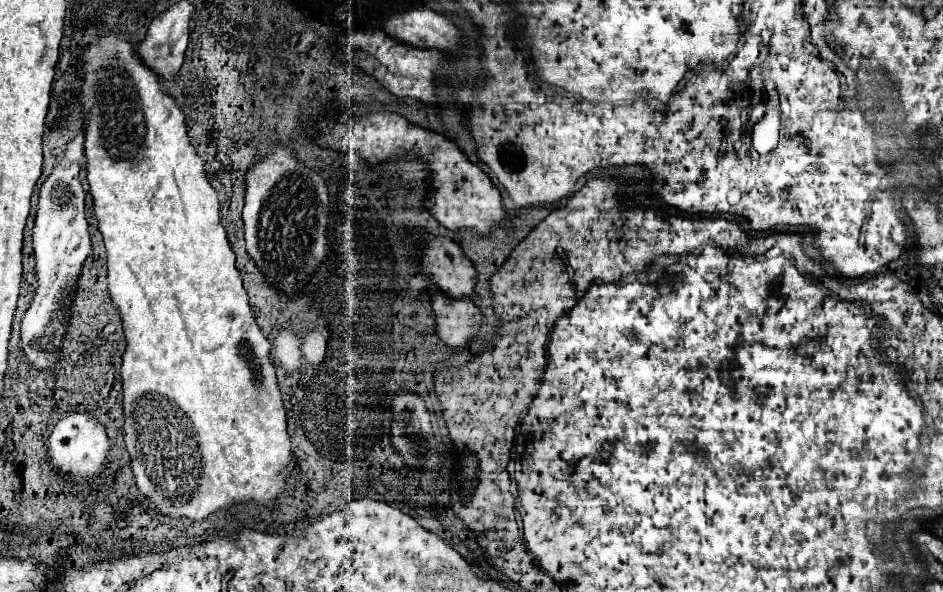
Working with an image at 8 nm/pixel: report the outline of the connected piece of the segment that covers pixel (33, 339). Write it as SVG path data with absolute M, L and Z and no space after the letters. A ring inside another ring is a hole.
M78 133L68 149L64 159L54 167L40 187L36 223L32 227L32 245L36 261L36 291L32 295L30 307L26 309L20 325L20 349L26 357L26 363L34 369L48 369L60 359L62 337L68 331L74 297L78 293L78 277L82 273L84 261L92 251L88 223L84 215L84 189L78 179L80 161L84 157L84 135ZM72 201L78 213L72 213Z

